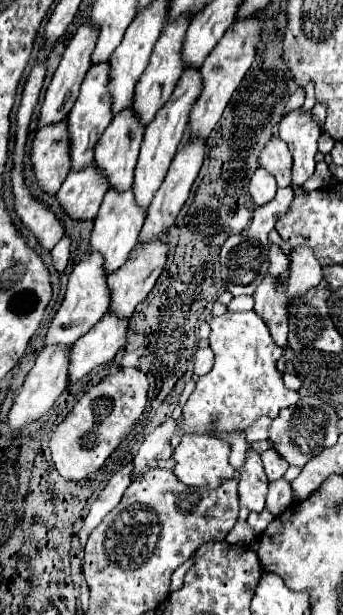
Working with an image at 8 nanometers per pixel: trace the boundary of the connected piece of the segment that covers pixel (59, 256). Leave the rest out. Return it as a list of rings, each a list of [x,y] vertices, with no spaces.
[[[63,237],[63,239],[53,247],[53,251],[51,251],[53,269],[57,271],[59,277],[63,275],[63,271],[65,271],[65,267],[67,267],[67,259],[69,259],[69,245],[71,245],[69,237]]]

